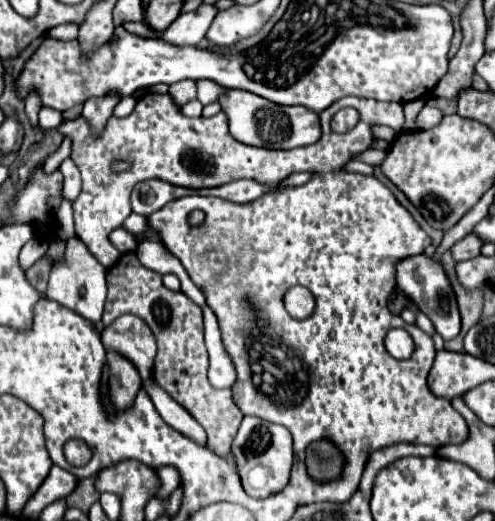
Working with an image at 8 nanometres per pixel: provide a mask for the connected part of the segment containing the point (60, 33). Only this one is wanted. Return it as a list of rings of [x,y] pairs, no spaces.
[[[63,24],[63,26],[57,26],[51,32],[47,32],[47,36],[53,38],[53,40],[75,40],[77,38],[77,30],[79,28],[73,26],[73,24]]]

